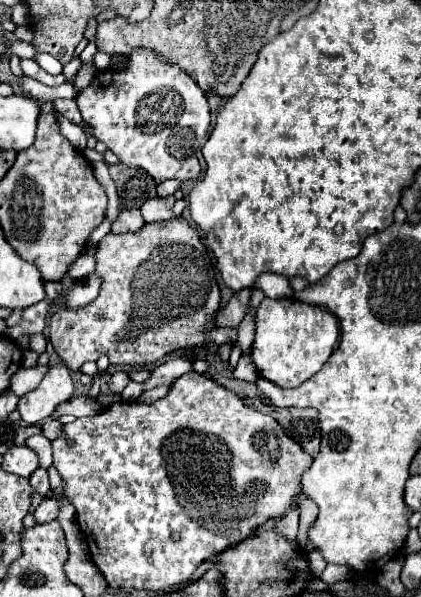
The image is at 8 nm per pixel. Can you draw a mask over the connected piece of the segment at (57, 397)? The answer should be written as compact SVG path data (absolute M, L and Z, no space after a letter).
M53 365L49 373L43 377L41 385L19 399L21 419L29 425L49 417L57 405L69 401L73 397L73 381L71 371L65 365Z

